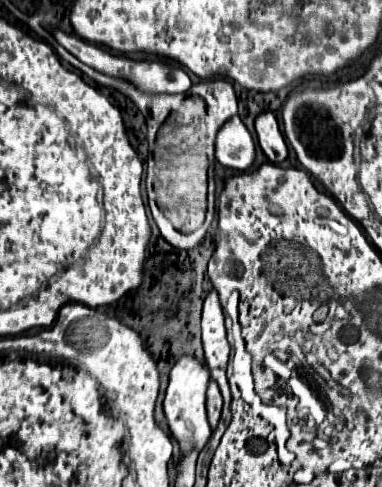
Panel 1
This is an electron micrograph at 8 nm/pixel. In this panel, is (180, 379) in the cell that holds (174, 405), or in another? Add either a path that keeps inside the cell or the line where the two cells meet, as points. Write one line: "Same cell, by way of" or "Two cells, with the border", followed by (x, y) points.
Same cell, by way of (184, 395)

